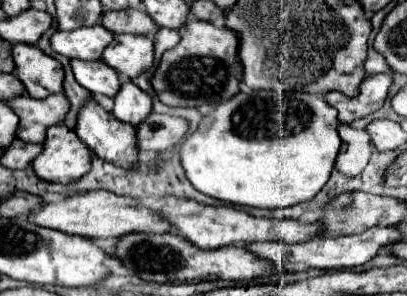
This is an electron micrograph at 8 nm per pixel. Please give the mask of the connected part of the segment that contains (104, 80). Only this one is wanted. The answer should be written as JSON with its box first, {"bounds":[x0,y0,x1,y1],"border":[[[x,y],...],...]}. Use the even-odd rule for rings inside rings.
{"bounds":[71,60,121,98],"border":[[[71,60],[71,68],[77,82],[93,94],[105,94],[113,98],[121,88],[117,72],[111,70],[103,60]]]}

